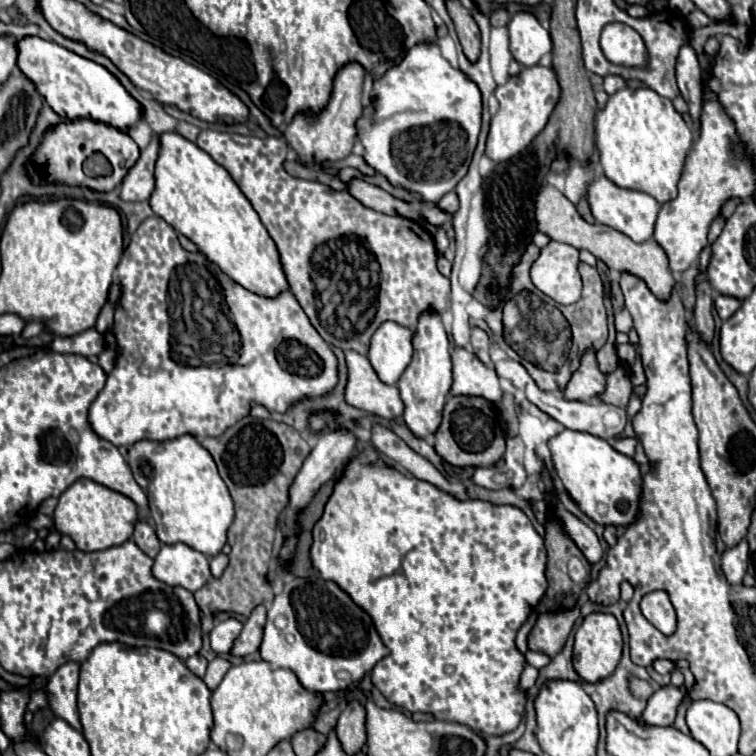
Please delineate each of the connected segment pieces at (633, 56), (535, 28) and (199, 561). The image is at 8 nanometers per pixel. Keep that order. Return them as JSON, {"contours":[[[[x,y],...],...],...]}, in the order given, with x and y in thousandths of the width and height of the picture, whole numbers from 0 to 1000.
{"contours":[[[[810,29],[799,34],[794,63],[810,85],[831,90],[857,87],[857,69],[849,48],[823,29]]],[[[685,16],[672,32],[675,69],[690,87],[709,87],[720,71],[730,66],[728,45],[698,16]]],[[[246,720],[214,722],[201,746],[201,762],[222,775],[241,775],[259,783],[278,767],[275,738]]]]}

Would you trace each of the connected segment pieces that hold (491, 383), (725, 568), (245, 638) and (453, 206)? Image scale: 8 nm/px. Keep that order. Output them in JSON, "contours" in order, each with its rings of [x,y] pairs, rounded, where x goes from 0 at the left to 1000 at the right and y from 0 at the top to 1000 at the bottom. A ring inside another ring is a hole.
{"contours":[[[[601,460],[598,481],[598,524],[638,524],[651,534],[661,532],[664,516],[659,511],[656,492],[643,487],[624,466],[614,460]]],[[[981,714],[971,725],[960,725],[955,733],[955,759],[963,767],[963,772],[981,772],[981,765],[987,759],[987,746],[989,746],[989,720]]],[[[344,799],[333,807],[333,812],[328,815],[328,820],[323,823],[323,831],[317,836],[317,841],[310,849],[307,865],[310,868],[325,868],[341,860],[344,849],[347,849],[347,833],[352,825],[352,802]]],[[[590,257],[590,259],[585,259],[585,262],[579,265],[577,272],[579,272],[582,278],[593,280],[593,283],[601,283],[601,280],[606,278],[606,259],[603,259],[603,257]]]]}

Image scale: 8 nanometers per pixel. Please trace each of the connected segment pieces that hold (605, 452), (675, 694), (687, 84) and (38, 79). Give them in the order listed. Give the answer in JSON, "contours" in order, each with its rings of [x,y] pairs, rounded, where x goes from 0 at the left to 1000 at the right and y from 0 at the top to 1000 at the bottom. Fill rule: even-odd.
{"contours":[[[[759,569],[741,571],[725,585],[725,590],[738,632],[775,683],[796,696],[831,696],[841,690],[847,680],[849,627],[833,603],[815,598],[791,577]]],[[[894,907],[873,910],[860,921],[854,939],[844,947],[844,955],[854,960],[889,960],[902,923],[905,918]]],[[[913,58],[902,61],[899,66],[897,82],[894,82],[894,103],[897,103],[899,124],[910,138],[910,151],[918,161],[918,172],[923,177],[926,151],[929,151],[929,101],[926,101],[926,85],[923,85],[921,69],[913,63]]],[[[48,48],[29,50],[24,56],[24,87],[29,98],[48,111],[50,122],[82,159],[119,156],[169,175],[169,169],[188,156],[188,138],[172,127],[172,122],[146,93],[77,61],[74,56]]]]}

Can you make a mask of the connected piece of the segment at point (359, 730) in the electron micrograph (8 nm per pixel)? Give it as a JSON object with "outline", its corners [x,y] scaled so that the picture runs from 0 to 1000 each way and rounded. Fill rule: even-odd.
{"outline":[[[463,926],[444,958],[455,995],[471,997],[484,984],[484,937],[474,926]]]}

